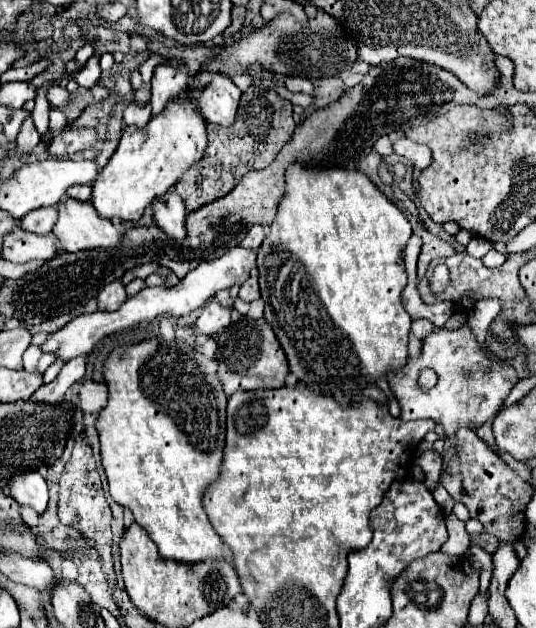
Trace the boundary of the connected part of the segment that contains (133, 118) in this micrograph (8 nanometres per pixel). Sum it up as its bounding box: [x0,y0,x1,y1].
[123,103,151,127]

